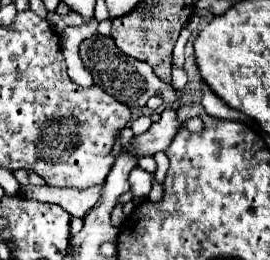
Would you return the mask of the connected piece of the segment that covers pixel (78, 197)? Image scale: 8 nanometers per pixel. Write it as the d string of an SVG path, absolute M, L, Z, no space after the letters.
M23 186L21 194L39 200L39 202L49 202L57 204L63 210L67 210L71 216L83 218L85 210L93 208L101 188L87 188L87 190L69 190L69 188L51 188L51 186Z

